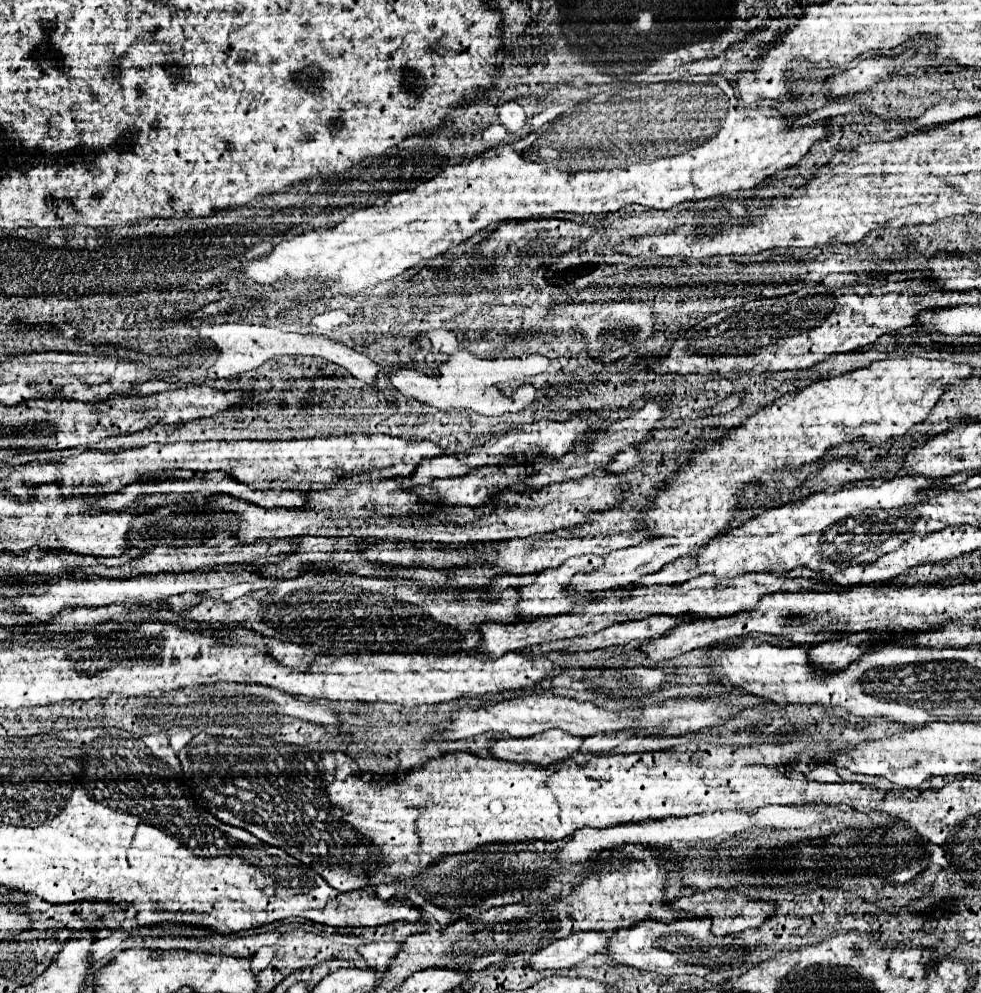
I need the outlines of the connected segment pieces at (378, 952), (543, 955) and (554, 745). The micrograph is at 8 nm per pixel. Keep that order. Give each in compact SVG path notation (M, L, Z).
M370 943L364 947L358 947L358 951L364 955L366 965L372 969L380 969L386 971L388 965L392 963L392 959L398 955L398 951L402 949L402 943Z
M574 931L564 939L550 943L530 957L534 969L562 969L572 967L596 953L606 953L610 933L606 931Z
M548 729L534 737L508 737L500 739L488 749L488 753L502 761L552 765L568 761L582 745L582 737L568 735L562 729Z

